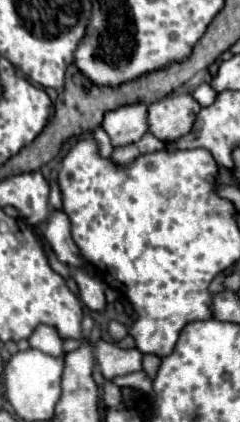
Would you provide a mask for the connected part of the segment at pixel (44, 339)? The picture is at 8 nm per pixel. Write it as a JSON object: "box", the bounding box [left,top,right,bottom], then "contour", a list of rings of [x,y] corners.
{"box":[29,326,63,356],"contour":[[[39,326],[31,338],[29,344],[49,356],[63,356],[63,348],[53,348],[53,328],[51,326]]]}

